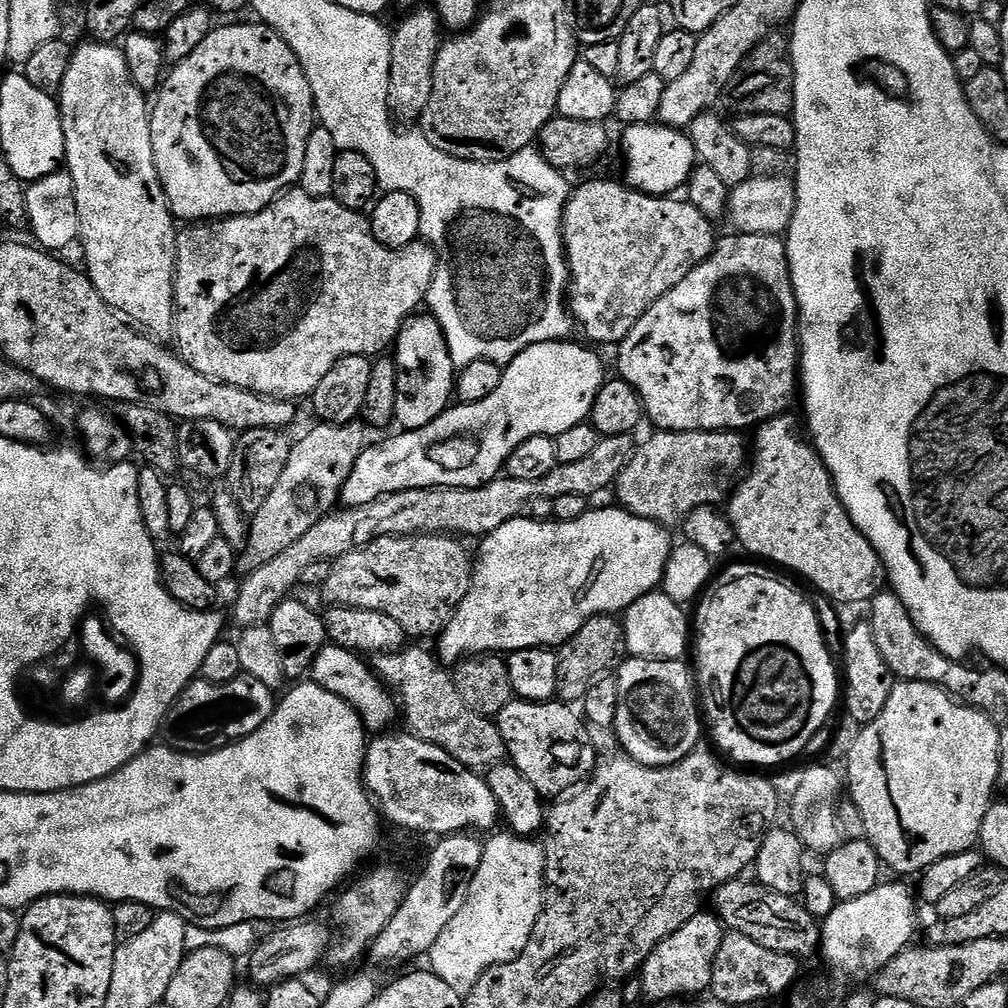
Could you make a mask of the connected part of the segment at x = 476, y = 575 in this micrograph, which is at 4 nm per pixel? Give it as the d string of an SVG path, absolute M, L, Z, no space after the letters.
M613 506L613 508L593 507L577 520L524 519L517 518L506 522L502 526L498 526L498 530L494 530L489 536L485 536L479 541L480 553L475 553L474 556L470 590L466 594L462 606L458 606L454 618L444 627L444 631L438 637L438 643L440 643L438 656L441 661L459 662L473 654L511 654L527 648L555 649L557 646L565 644L574 634L578 634L578 630L582 630L582 626L590 618L605 614L623 613L624 609L629 608L634 602L638 602L638 598L642 598L648 592L655 592L661 587L664 571L674 547L674 540L668 537L669 529L663 524L646 518L638 518L632 512L627 512L625 508L619 506Z

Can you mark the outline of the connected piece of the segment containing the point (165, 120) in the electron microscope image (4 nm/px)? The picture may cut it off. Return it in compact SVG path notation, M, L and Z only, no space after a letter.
M255 23L228 24L225 28L213 27L211 34L202 38L202 46L198 46L198 50L194 50L194 54L190 54L190 58L186 58L181 64L171 65L170 71L165 75L164 83L155 93L154 103L150 108L154 162L158 170L158 178L162 182L168 199L168 206L172 209L173 217L177 221L208 222L213 218L226 216L249 216L255 212L261 212L277 196L300 183L302 161L306 159L306 138L310 138L314 121L317 119L316 104L312 101L310 82L290 45L267 24Z

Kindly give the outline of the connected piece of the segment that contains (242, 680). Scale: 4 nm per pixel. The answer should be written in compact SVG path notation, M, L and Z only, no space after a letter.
M247 674L225 684L215 684L203 678L197 678L185 688L177 698L162 725L162 736L177 752L206 753L220 752L226 746L237 744L242 738L254 734L274 714L278 703L277 693L270 686Z

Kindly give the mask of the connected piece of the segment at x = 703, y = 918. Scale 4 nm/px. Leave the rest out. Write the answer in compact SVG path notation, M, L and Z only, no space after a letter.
M707 911L697 912L686 926L682 926L682 930L674 930L674 934L670 934L670 938L661 942L654 954L646 958L638 980L644 983L644 992L653 1002L693 998L699 992L707 993L711 989L714 958L718 958L718 946L722 946L726 929L715 914Z

